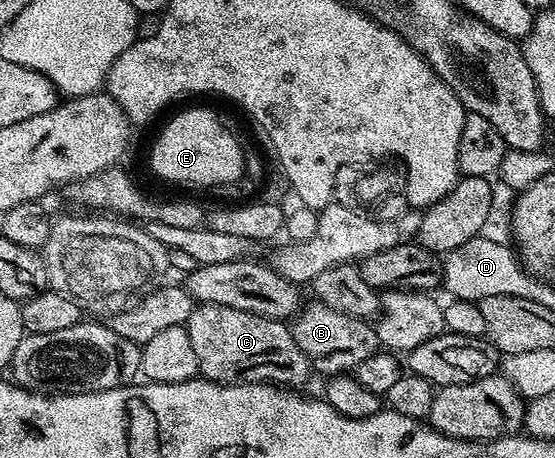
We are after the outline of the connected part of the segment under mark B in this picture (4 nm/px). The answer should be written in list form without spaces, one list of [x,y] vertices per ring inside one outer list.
[[[320,301],[306,302],[297,312],[291,323],[291,330],[295,339],[295,345],[303,349],[303,353],[311,361],[315,361],[315,367],[321,371],[327,371],[329,375],[339,375],[352,372],[359,365],[359,361],[366,360],[379,350],[377,341],[377,328],[372,322],[364,319],[356,319],[347,313],[339,313],[335,309],[328,307],[326,303]]]

